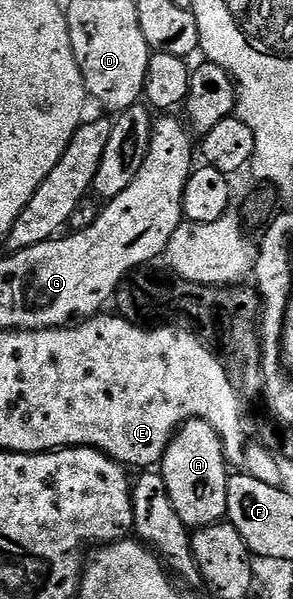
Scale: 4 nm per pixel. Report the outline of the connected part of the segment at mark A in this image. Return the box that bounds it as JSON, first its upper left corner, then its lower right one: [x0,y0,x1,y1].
[158,419,230,529]

